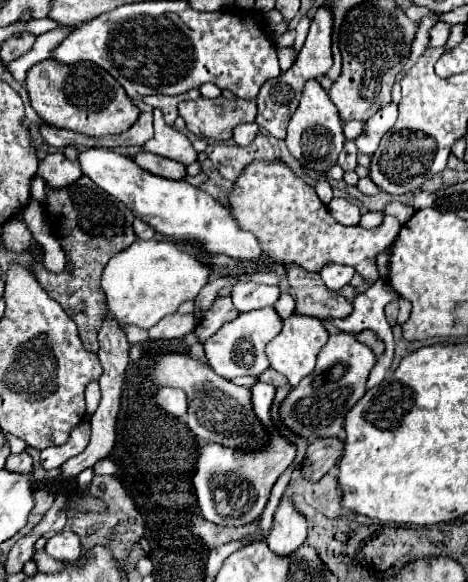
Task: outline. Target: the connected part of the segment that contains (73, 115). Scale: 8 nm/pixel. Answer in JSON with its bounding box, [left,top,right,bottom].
[25,60,139,136]

